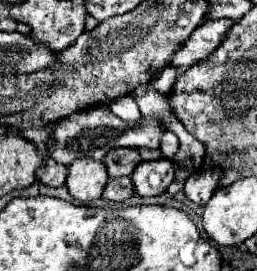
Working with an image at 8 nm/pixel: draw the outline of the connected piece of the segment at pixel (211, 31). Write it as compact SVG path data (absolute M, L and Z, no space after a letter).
M211 19L211 21L203 21L191 33L191 37L181 45L181 49L177 49L173 53L171 65L173 67L187 69L193 63L205 59L211 51L215 51L215 47L221 43L221 39L225 37L225 33L229 31L231 25L233 25L231 19Z

